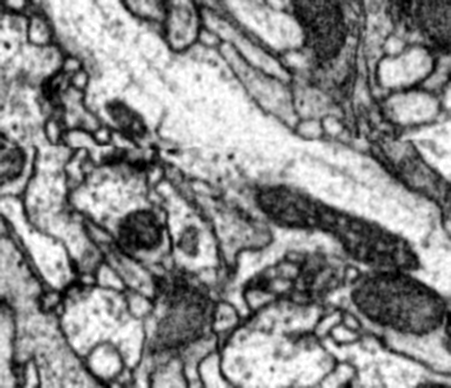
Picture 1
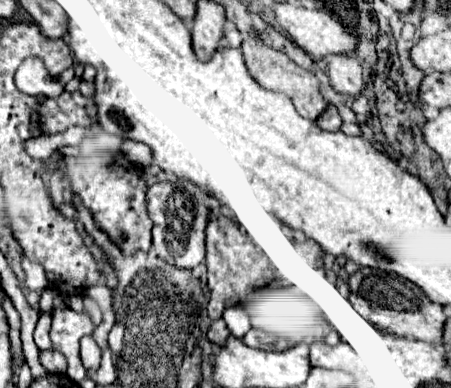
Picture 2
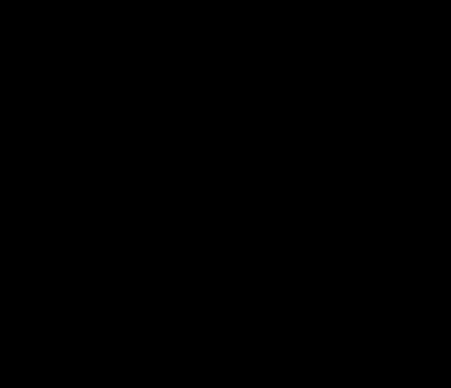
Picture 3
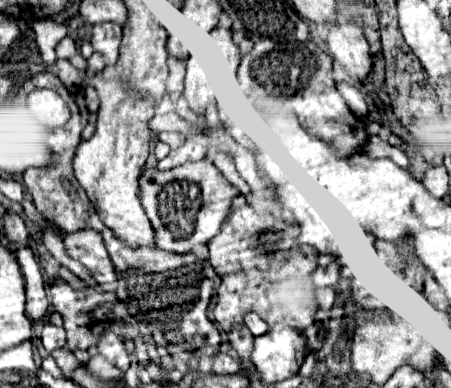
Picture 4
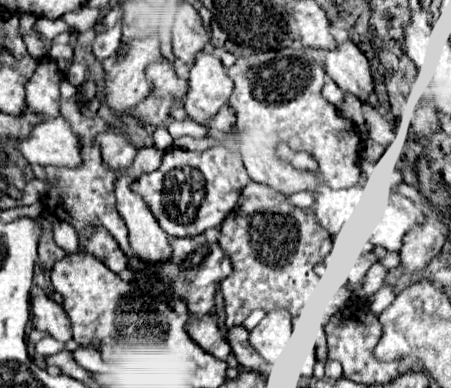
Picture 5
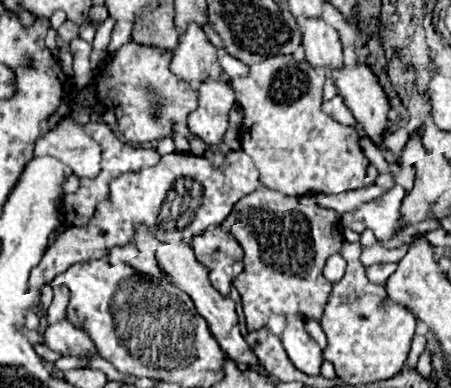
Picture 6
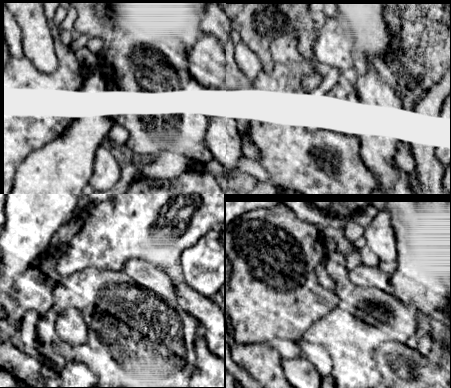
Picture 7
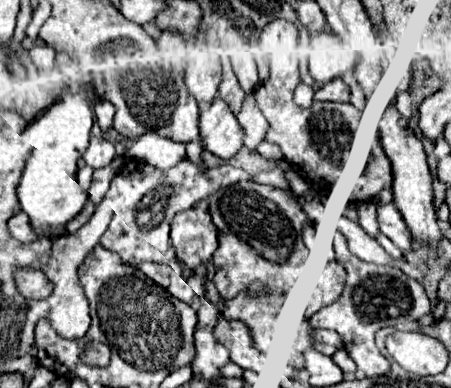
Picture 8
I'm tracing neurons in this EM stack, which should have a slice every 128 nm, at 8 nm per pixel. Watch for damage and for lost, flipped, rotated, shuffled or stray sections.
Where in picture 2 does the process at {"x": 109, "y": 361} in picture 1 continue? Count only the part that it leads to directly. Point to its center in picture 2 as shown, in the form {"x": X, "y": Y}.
{"x": 91, "y": 351}

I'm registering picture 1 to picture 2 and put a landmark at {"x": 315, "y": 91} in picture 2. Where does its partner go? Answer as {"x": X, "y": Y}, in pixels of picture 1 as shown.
{"x": 300, "y": 98}

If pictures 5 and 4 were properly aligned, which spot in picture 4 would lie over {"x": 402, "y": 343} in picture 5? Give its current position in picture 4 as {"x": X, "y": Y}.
{"x": 386, "y": 347}

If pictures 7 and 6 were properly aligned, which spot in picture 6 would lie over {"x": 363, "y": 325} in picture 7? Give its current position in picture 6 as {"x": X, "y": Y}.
{"x": 371, "y": 311}

